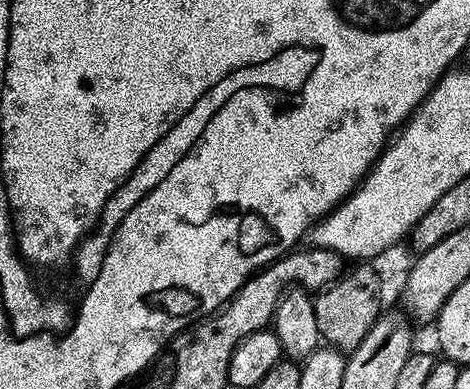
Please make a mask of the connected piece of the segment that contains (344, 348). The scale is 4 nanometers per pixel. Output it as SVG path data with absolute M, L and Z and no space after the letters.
M370 263L353 267L356 268L345 272L341 279L319 292L313 300L321 338L343 353L355 351L359 347L360 341L364 341L382 313L380 281L375 269Z

